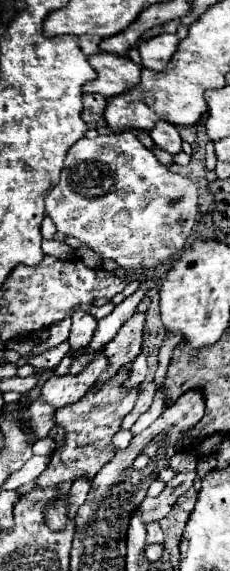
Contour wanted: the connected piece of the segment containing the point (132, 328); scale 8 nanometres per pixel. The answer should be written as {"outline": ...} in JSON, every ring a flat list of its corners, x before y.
{"outline":[[133,314,117,332,117,336,107,344,105,356,111,360,109,368,97,378,95,388,105,384,111,376,115,376,123,366,131,364,141,354,141,342,143,342,143,322,145,314]]}

